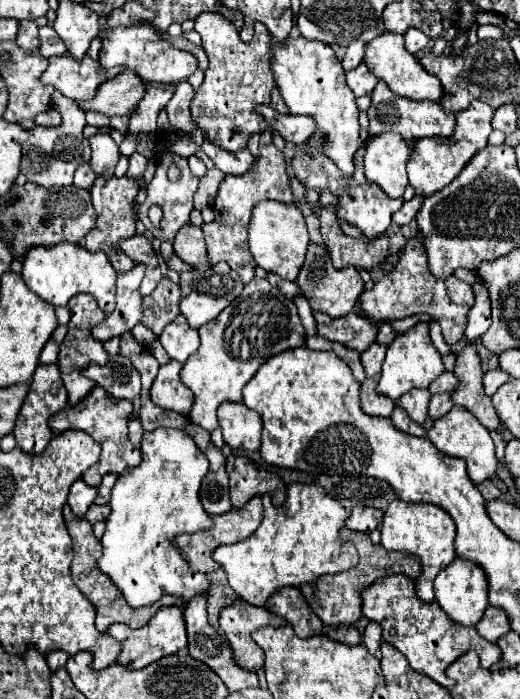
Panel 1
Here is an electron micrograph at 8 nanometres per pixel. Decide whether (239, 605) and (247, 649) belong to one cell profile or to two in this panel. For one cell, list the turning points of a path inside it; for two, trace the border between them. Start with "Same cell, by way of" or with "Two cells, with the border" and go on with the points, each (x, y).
Same cell, by way of (241, 627)

